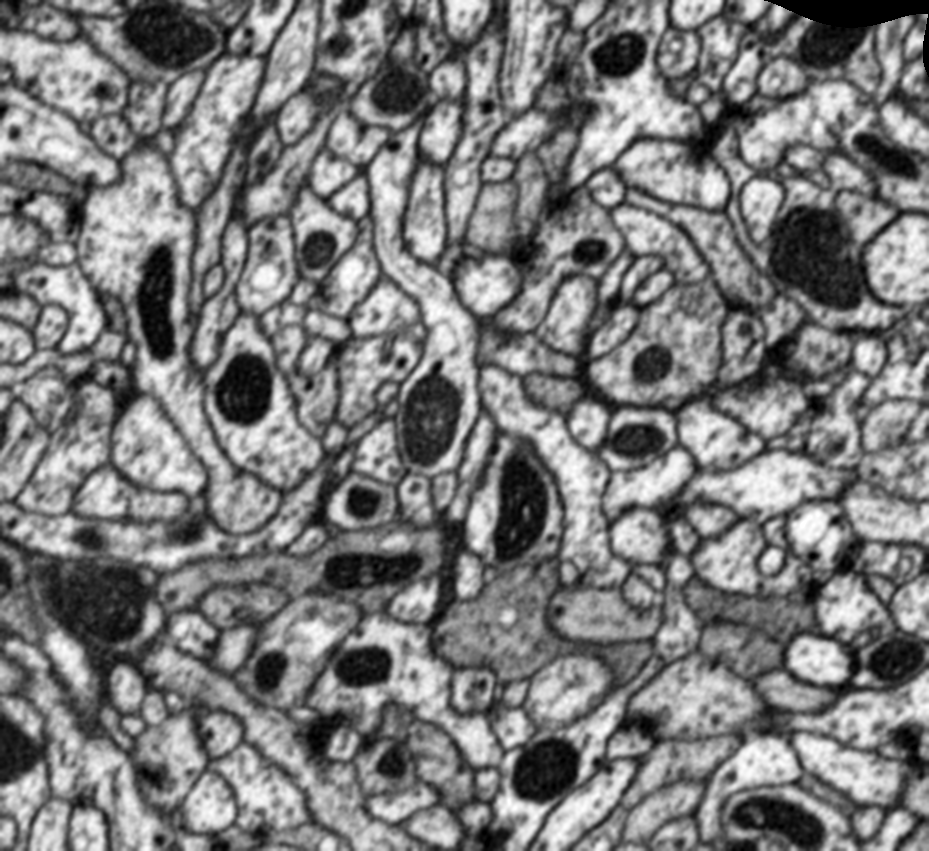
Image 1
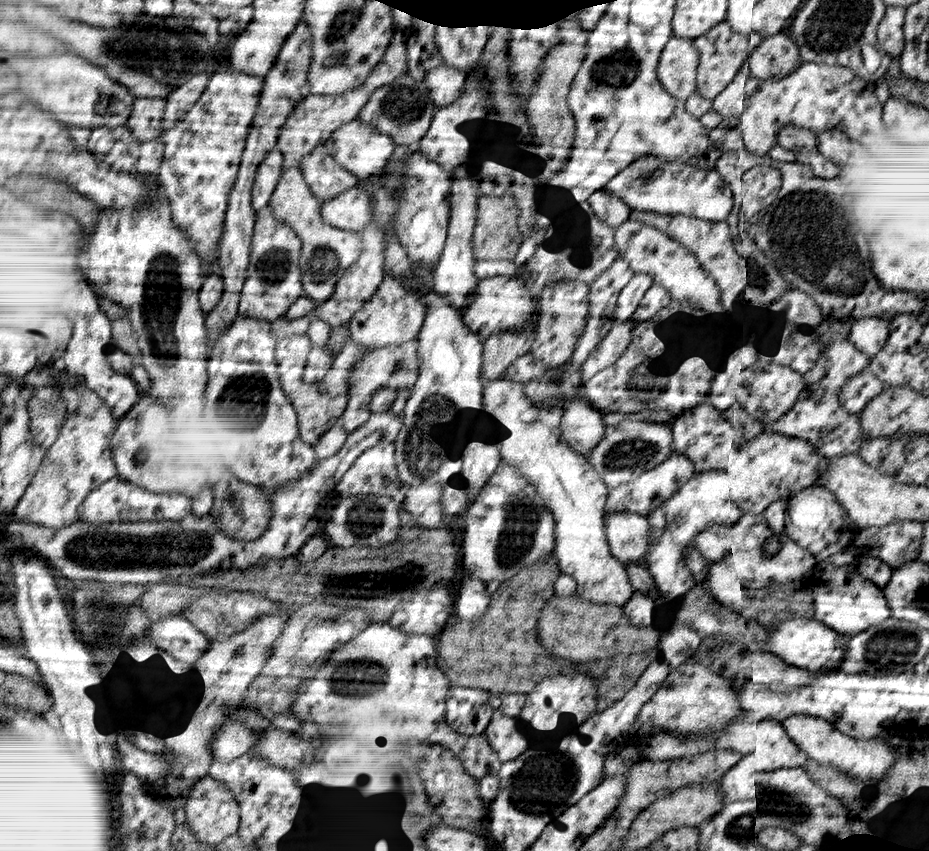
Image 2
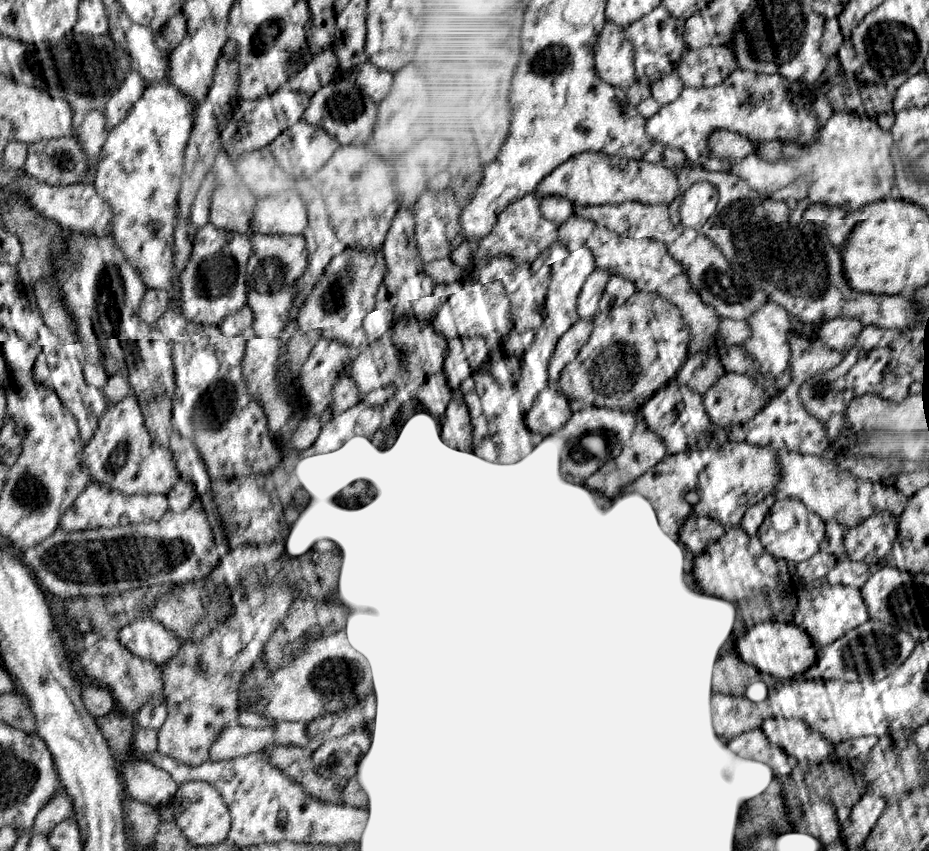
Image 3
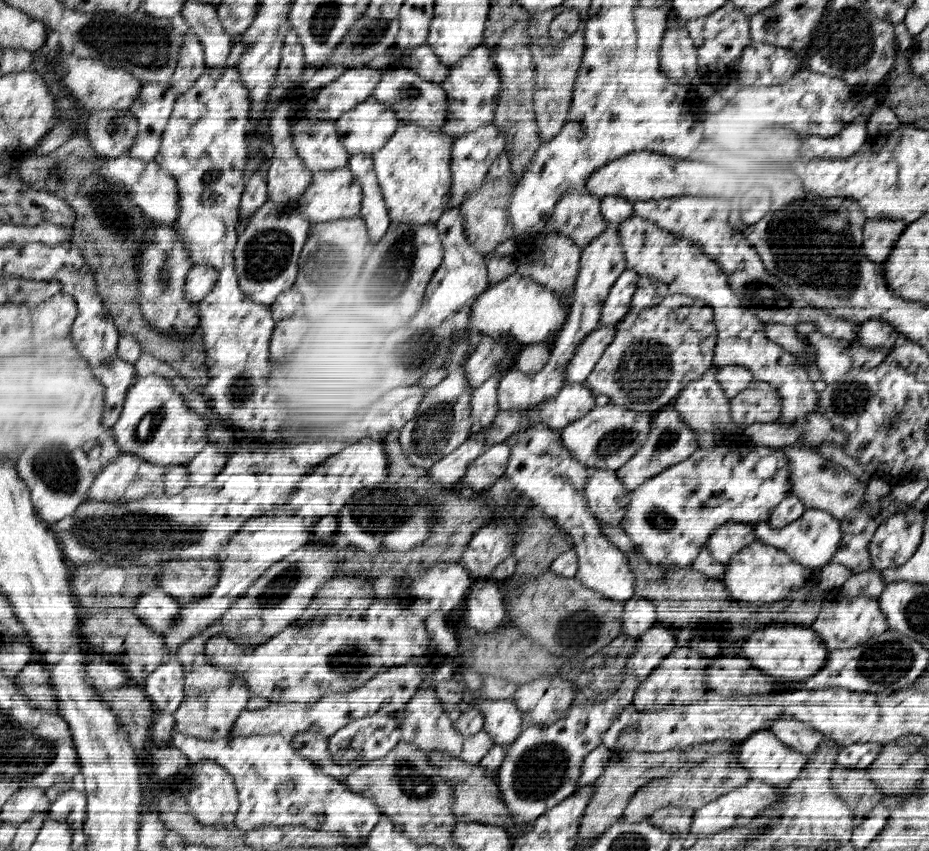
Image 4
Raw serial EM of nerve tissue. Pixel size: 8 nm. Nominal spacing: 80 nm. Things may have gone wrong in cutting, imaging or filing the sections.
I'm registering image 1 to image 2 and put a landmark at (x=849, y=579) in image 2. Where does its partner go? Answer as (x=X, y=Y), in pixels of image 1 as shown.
(x=849, y=592)

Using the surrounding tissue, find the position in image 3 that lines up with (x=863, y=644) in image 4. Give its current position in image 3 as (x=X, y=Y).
(x=845, y=635)

